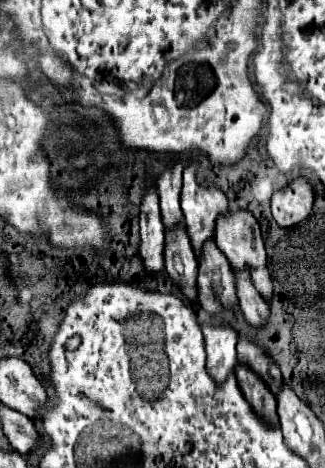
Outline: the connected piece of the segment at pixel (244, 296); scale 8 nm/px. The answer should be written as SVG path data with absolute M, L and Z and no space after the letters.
M232 269L236 277L236 295L238 305L246 317L246 321L254 327L260 327L268 319L268 303L260 297L258 289L254 289L254 283L250 281L248 273L242 273L240 269Z

